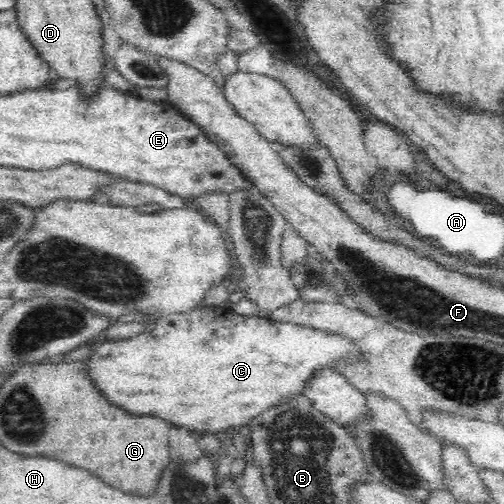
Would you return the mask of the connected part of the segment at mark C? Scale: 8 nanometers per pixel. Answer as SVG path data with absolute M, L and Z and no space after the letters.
M198 306L192 308L192 310L174 312L164 317L158 316L155 320L154 328L151 331L142 330L139 334L124 339L95 341L92 352L87 357L88 360L82 360L82 362L86 364L86 376L84 377L92 380L92 385L98 388L98 392L112 406L118 406L122 410L128 410L134 416L156 416L156 418L162 418L162 420L170 422L176 428L200 430L200 433L218 433L222 432L222 430L232 431L234 428L250 422L250 418L254 418L254 414L260 414L262 410L266 410L266 406L270 406L270 402L278 402L280 398L288 398L290 394L300 394L302 382L306 382L306 378L310 378L310 372L312 370L316 370L318 366L329 366L332 359L339 358L340 355L347 354L350 350L350 341L346 341L344 337L332 335L321 330L294 323L278 322L270 318L258 317L257 315L240 316L240 314L226 307Z

